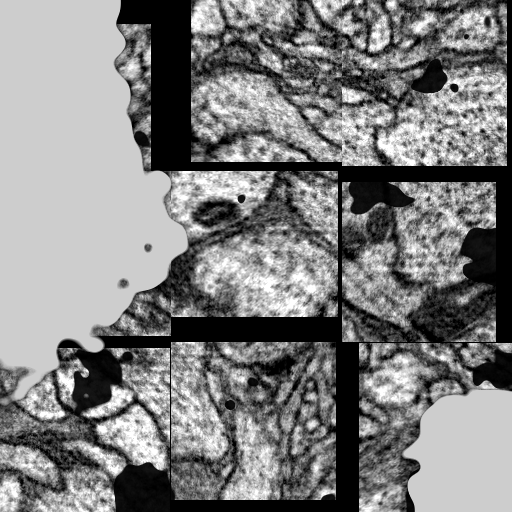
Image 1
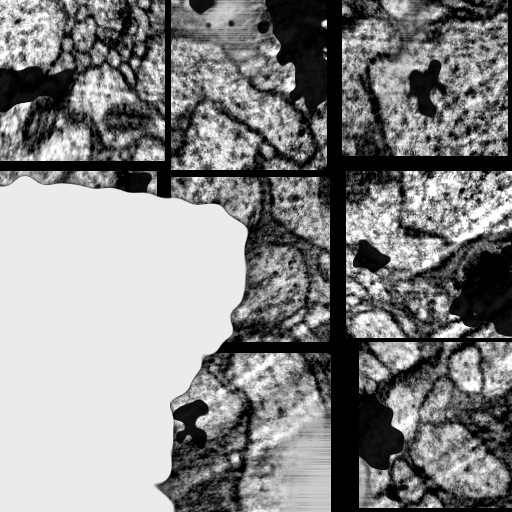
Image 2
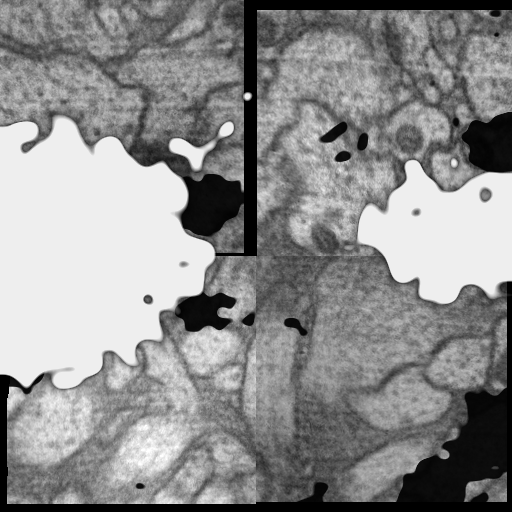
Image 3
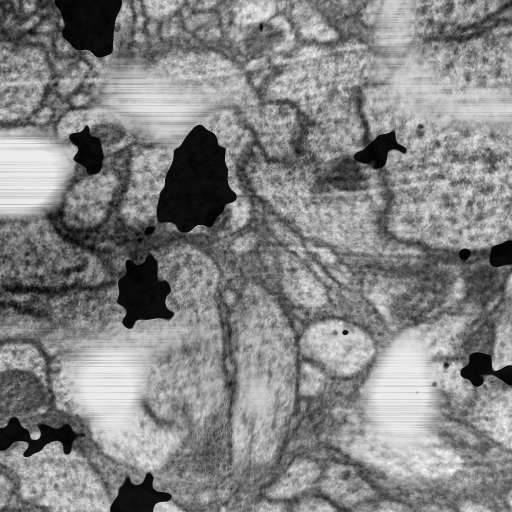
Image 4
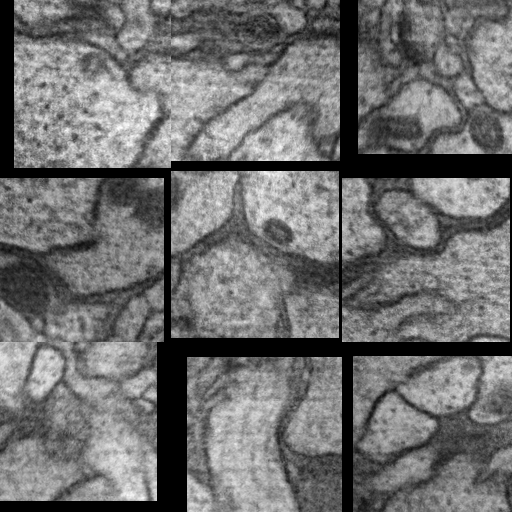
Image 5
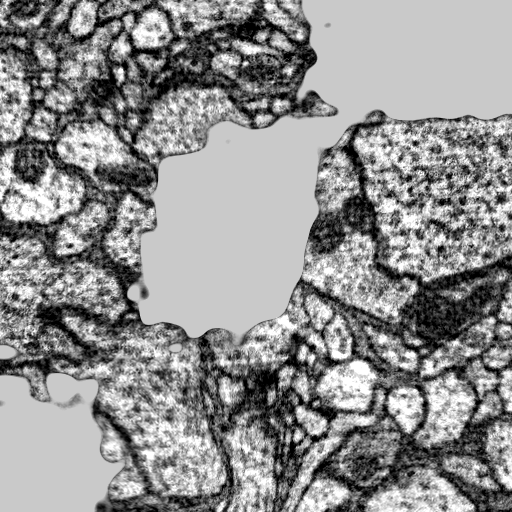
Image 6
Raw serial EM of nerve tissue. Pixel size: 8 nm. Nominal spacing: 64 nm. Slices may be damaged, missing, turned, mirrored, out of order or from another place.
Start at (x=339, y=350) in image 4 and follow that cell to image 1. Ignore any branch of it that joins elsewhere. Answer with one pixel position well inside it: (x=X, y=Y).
(x=397, y=382)

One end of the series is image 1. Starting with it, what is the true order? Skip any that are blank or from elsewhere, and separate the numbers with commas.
1, 6, 5, 2, 3, 4

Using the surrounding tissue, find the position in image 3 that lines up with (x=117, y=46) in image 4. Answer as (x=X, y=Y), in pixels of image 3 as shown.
(x=398, y=27)

